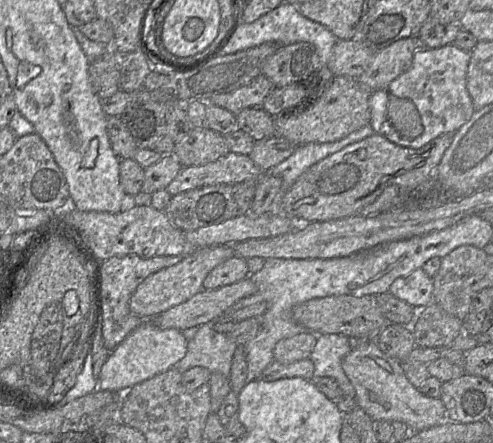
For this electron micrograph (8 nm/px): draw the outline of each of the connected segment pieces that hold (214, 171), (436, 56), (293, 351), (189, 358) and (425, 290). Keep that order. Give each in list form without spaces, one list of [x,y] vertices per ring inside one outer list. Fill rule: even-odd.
[[[229,152],[205,165],[183,167],[166,190],[174,196],[204,186],[258,179],[262,172],[249,156]]]
[[[448,44],[440,48],[424,48],[415,52],[412,66],[383,89],[371,92],[369,108],[370,126],[376,134],[402,147],[420,149],[444,133],[455,133],[470,120],[474,106],[466,88],[466,74],[471,52]],[[391,96],[411,100],[421,117],[423,133],[414,139],[403,138],[387,118],[387,105]]]
[[[299,333],[281,339],[273,349],[273,359],[284,365],[309,359],[317,339],[318,337],[310,333]]]
[[[211,321],[181,331],[188,342],[187,352],[173,368],[184,373],[194,367],[203,367],[229,378],[232,357],[238,345],[225,334],[216,332],[214,324],[215,321]]]
[[[423,269],[397,278],[390,286],[389,293],[420,310],[434,301],[433,277]]]

